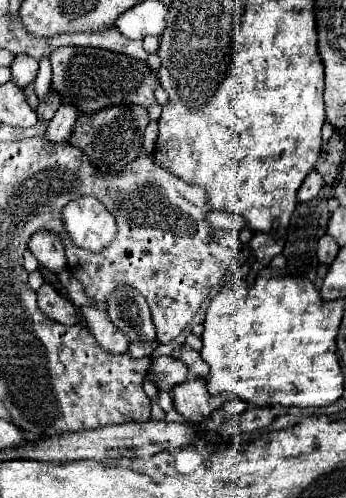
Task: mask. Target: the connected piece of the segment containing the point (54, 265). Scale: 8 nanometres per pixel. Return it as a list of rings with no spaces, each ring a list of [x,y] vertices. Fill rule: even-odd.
[[[47,230],[35,232],[29,242],[29,250],[33,252],[33,256],[39,260],[39,264],[43,268],[47,268],[55,274],[59,274],[67,266],[63,244],[61,244],[59,236],[53,232],[47,232]]]

